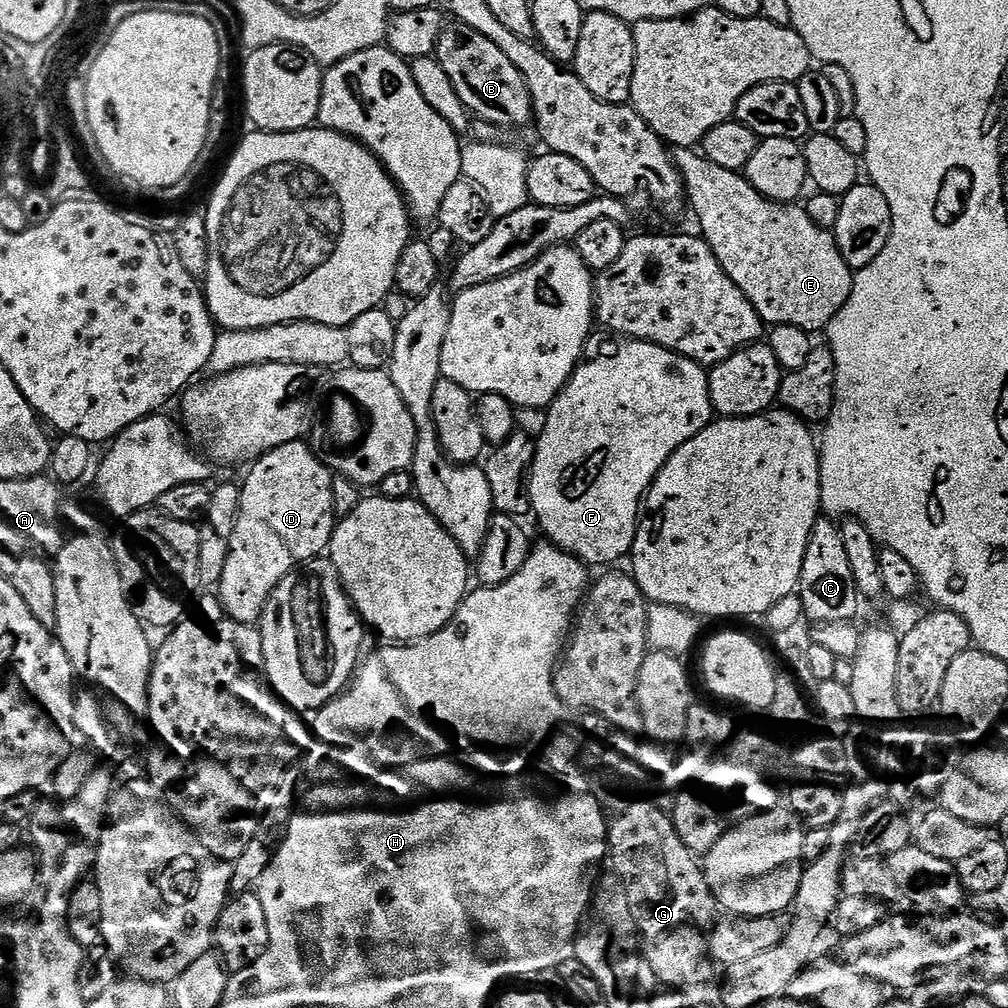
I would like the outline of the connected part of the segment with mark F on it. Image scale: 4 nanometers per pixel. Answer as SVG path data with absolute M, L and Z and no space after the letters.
M596 330L593 331L592 335L589 336L587 342L584 344L584 352L580 356L580 361L576 364L576 368L572 371L571 378L566 382L566 386L561 392L556 396L556 401L550 405L547 409L548 417L546 418L546 430L542 430L542 434L536 440L536 456L532 459L532 471L528 478L528 493L532 499L532 512L536 520L540 523L540 528L545 532L547 539L551 543L556 544L559 548L564 549L564 551L570 553L572 556L577 556L580 560L583 560L585 565L593 566L592 564L608 564L604 566L612 566L615 560L620 560L631 553L632 547L634 546L634 538L636 537L636 530L640 526L640 518L642 515L642 505L648 495L648 490L651 488L652 484L656 480L656 475L662 470L662 466L667 462L673 454L675 454L678 449L683 446L686 442L690 442L690 438L694 438L698 435L705 426L713 423L714 413L712 410L712 403L710 402L710 386L708 385L708 372L706 371L705 365L697 364L696 361L686 358L685 356L679 356L676 352L671 352L666 350L662 346L657 344L651 344L645 340L634 340L630 336L622 336L619 338L613 338L607 331Z

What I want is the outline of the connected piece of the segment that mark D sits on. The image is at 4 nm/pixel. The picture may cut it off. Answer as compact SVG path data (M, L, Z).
M304 440L270 450L248 470L244 484L239 485L240 509L218 595L231 619L255 625L278 582L292 569L329 551L338 517L332 493L334 473Z

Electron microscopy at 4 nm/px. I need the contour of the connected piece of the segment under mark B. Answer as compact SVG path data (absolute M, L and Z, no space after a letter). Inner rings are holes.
M452 22L442 30L434 55L442 70L450 74L458 98L462 98L464 107L473 117L481 116L486 123L497 124L500 128L520 128L533 123L530 90L518 66L514 66L490 38L478 34L478 30L470 26Z

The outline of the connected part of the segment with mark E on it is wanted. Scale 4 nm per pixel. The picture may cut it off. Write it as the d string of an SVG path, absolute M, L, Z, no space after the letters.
M695 147L676 148L672 152L672 161L684 178L690 212L692 208L700 223L699 235L708 243L710 250L714 250L714 258L718 258L722 270L726 270L734 286L746 294L765 325L789 324L816 334L820 327L821 331L831 324L838 310L842 310L850 298L854 275L854 269L846 262L846 258L842 258L842 250L838 250L835 235L814 223L807 207L796 202L780 204L766 198L748 180L747 175L722 170L722 166L707 160Z

